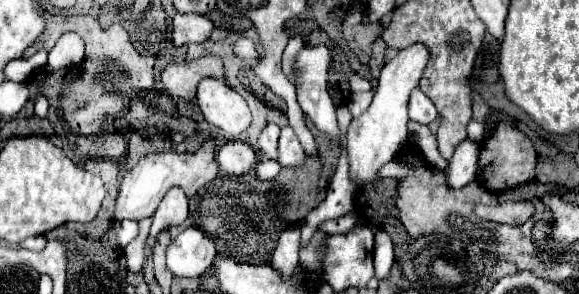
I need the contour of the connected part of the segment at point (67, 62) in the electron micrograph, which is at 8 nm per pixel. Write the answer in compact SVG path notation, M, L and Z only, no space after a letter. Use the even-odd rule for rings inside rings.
M65 32L53 50L49 52L49 66L53 70L77 66L83 62L83 52L85 52L85 42L79 34L75 32Z

